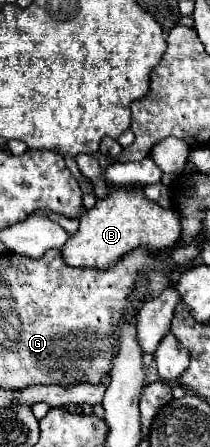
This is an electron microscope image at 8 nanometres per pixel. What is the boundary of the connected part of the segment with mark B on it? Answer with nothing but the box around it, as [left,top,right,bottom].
[61,188,181,268]

